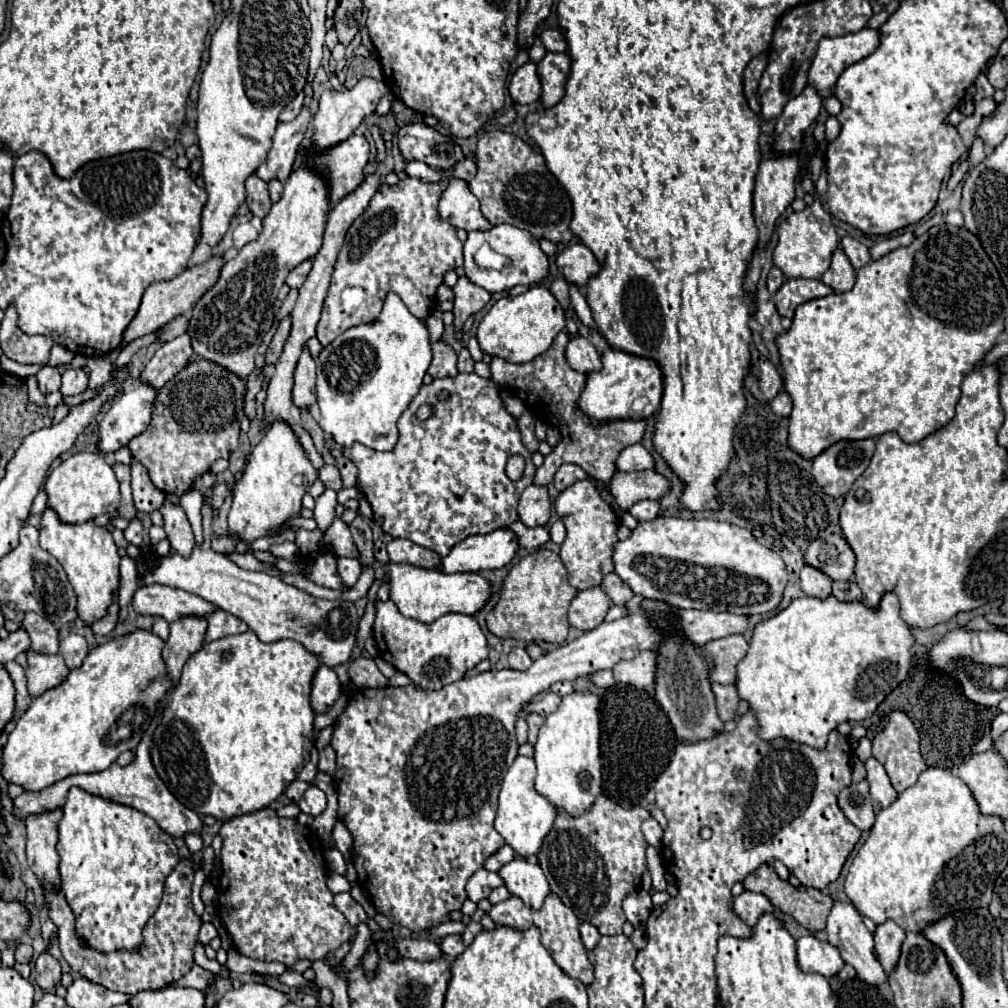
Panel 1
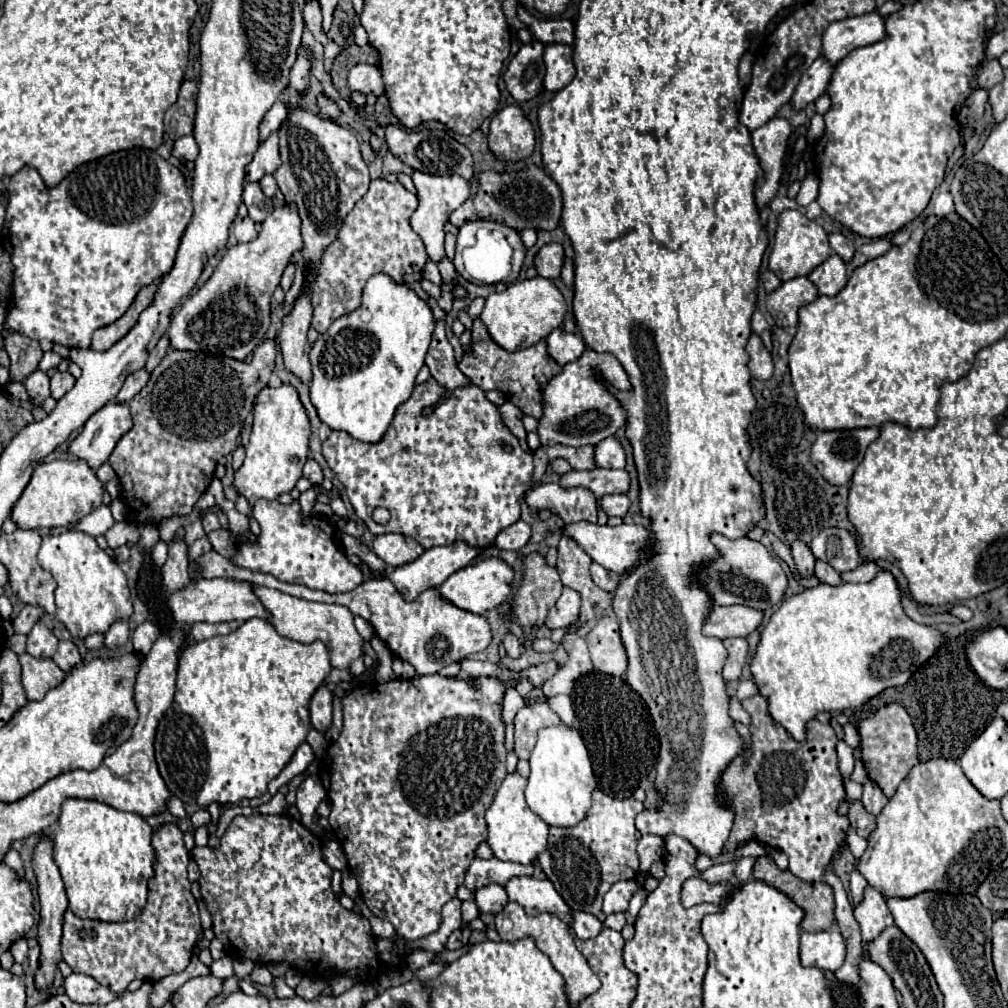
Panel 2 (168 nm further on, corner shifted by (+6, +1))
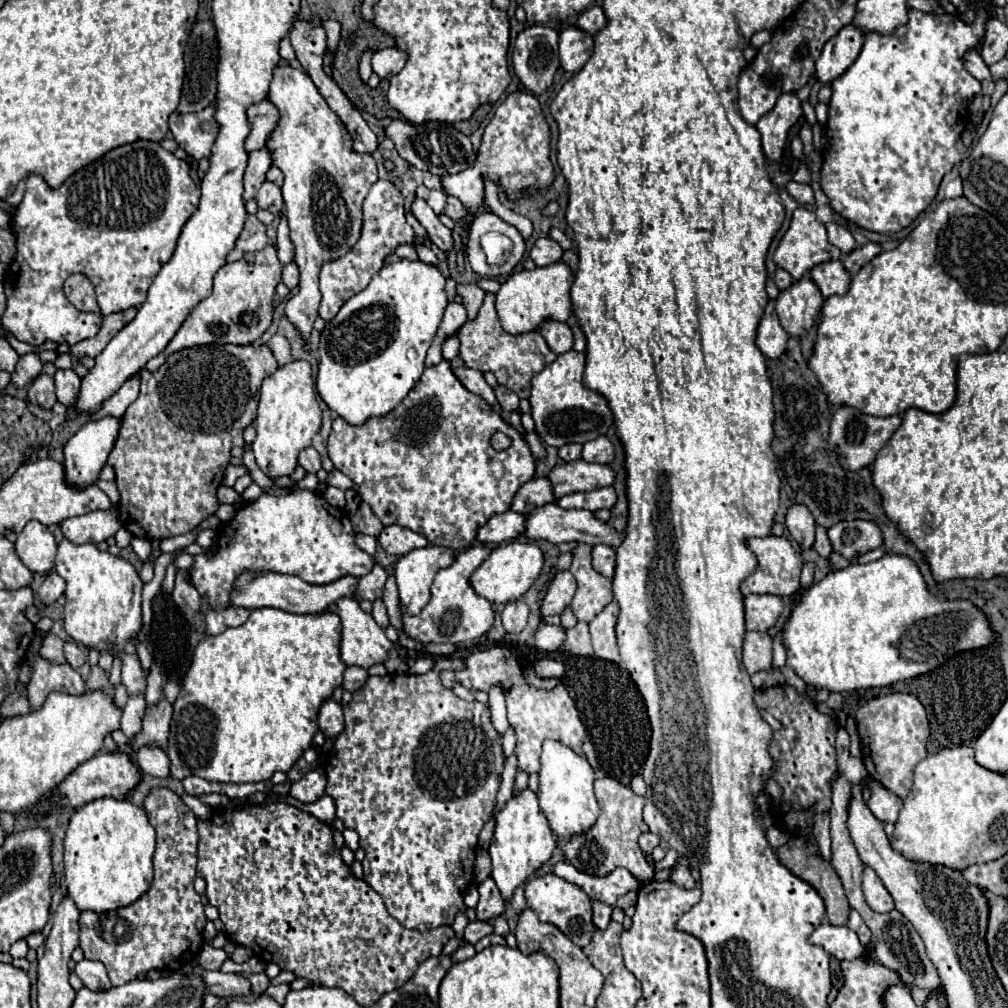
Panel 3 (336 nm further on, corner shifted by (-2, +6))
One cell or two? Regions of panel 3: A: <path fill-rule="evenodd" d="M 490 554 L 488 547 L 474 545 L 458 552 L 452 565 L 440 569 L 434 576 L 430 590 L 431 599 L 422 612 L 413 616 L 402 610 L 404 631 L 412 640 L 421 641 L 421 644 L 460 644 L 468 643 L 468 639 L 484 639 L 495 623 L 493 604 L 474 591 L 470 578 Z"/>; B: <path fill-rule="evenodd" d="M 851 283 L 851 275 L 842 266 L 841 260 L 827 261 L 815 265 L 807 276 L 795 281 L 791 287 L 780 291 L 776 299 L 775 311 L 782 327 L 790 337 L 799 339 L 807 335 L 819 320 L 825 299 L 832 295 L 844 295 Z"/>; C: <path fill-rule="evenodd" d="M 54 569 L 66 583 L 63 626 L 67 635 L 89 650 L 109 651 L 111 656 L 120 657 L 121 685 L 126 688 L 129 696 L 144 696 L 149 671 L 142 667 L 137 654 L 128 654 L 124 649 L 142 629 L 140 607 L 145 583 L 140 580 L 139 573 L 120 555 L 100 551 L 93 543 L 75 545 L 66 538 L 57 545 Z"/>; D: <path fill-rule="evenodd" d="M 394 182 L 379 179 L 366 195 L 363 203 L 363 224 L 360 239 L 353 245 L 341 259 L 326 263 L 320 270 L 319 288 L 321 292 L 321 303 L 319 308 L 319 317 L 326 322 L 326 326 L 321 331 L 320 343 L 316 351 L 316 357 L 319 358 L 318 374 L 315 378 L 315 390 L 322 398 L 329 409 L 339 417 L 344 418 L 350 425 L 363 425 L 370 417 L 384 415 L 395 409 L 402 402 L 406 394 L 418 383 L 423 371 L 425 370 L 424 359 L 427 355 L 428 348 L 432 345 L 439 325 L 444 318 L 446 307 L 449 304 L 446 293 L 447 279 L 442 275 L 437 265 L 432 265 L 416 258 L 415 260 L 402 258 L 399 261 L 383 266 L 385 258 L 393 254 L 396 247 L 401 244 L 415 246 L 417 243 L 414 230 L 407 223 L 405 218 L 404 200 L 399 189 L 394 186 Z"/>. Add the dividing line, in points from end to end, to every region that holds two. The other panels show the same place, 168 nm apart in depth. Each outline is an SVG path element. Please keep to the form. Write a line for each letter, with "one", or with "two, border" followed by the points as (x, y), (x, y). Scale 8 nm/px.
A: one
B: two, border (808, 274), (817, 287), (824, 299)
C: one
D: two, border (382, 265), (365, 287), (356, 292), (326, 322)

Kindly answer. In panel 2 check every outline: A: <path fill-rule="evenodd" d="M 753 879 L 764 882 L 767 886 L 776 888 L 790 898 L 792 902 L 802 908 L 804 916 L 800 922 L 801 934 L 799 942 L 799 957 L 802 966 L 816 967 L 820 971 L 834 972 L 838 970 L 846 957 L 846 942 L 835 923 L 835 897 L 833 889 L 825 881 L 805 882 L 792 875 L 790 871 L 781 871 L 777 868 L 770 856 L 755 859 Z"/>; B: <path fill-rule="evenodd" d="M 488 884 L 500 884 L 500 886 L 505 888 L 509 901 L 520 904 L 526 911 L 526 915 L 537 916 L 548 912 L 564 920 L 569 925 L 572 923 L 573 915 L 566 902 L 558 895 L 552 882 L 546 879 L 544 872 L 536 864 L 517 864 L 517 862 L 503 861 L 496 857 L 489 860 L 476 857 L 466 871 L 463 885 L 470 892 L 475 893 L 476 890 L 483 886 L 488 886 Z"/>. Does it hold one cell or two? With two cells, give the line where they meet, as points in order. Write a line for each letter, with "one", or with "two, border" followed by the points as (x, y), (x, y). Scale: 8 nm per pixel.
A: two, border (834, 927), (819, 931), (801, 931)
B: two, border (545, 879), (525, 874), (512, 877), (502, 886)

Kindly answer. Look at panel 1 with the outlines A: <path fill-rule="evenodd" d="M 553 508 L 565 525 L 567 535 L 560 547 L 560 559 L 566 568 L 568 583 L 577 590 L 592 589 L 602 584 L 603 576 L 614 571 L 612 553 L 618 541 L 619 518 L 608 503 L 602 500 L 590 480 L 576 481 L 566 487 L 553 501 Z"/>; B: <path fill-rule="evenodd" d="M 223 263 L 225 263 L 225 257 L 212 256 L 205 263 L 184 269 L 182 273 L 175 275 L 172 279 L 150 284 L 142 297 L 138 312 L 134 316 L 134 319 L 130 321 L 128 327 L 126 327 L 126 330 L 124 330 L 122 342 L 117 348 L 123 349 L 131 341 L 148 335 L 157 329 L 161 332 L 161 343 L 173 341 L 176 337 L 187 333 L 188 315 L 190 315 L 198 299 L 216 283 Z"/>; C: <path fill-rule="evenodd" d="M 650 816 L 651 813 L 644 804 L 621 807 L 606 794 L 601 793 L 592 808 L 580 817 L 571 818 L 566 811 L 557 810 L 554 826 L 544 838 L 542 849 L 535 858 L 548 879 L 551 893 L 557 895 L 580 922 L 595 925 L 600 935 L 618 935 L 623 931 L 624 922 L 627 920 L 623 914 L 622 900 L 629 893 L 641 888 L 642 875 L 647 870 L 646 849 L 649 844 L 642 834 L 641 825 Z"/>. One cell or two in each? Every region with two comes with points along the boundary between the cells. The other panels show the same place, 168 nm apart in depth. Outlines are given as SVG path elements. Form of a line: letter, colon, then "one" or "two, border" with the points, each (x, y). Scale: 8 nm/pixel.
A: one
B: two, border (187, 315), (180, 314), (172, 318), (160, 330)
C: one

